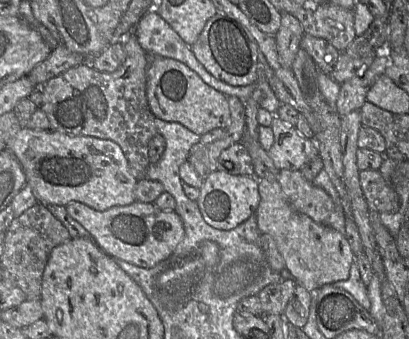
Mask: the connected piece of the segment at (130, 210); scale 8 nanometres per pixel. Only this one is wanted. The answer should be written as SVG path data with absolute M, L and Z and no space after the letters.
M136 200L130 205L97 211L84 203L70 202L65 208L89 232L102 251L114 259L142 268L152 268L170 257L185 233L183 222L175 211L163 211L154 203Z

